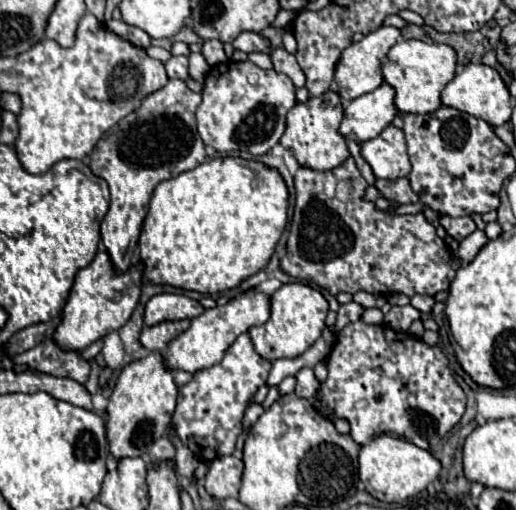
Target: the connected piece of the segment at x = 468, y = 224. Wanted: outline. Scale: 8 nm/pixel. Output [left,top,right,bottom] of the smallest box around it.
[441,216,477,242]

